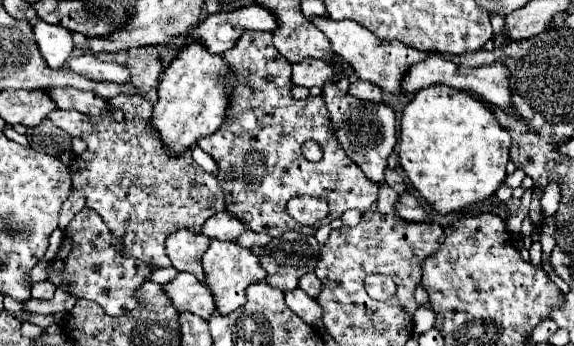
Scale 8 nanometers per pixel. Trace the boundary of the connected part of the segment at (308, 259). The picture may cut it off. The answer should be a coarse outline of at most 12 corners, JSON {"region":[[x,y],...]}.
{"region":[[286,232],[260,256],[266,282],[288,292],[316,270],[314,236]]}

